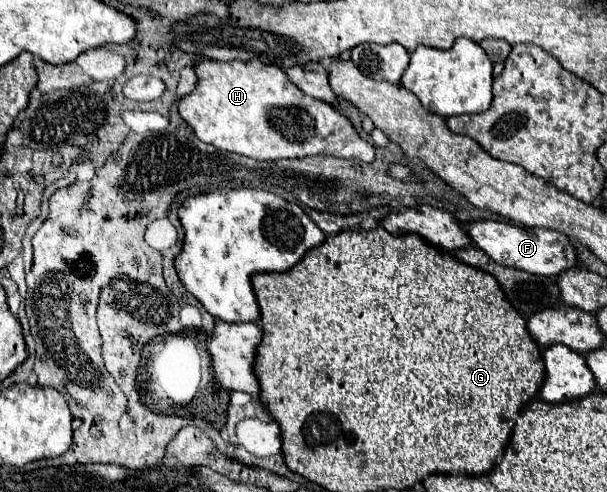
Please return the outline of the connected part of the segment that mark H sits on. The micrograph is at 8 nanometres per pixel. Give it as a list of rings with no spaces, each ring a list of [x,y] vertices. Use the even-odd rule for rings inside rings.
[[[201,60],[197,66],[195,66],[195,72],[197,72],[197,86],[191,94],[183,96],[181,102],[179,102],[179,114],[181,118],[195,130],[197,138],[201,142],[207,142],[207,144],[213,144],[215,148],[219,150],[225,150],[225,152],[233,152],[233,154],[241,154],[241,156],[249,156],[249,158],[255,158],[255,160],[281,160],[281,158],[307,158],[307,156],[319,156],[319,154],[325,154],[325,156],[337,156],[337,158],[357,158],[357,160],[363,160],[363,162],[373,162],[375,160],[375,148],[373,144],[365,142],[359,132],[355,130],[355,126],[351,124],[351,120],[347,116],[343,116],[337,108],[333,108],[331,104],[325,104],[321,100],[315,100],[307,94],[303,94],[291,80],[289,76],[277,68],[277,66],[265,66],[261,64],[259,60],[251,60],[251,64],[245,64],[245,62],[215,62],[215,60]]]

